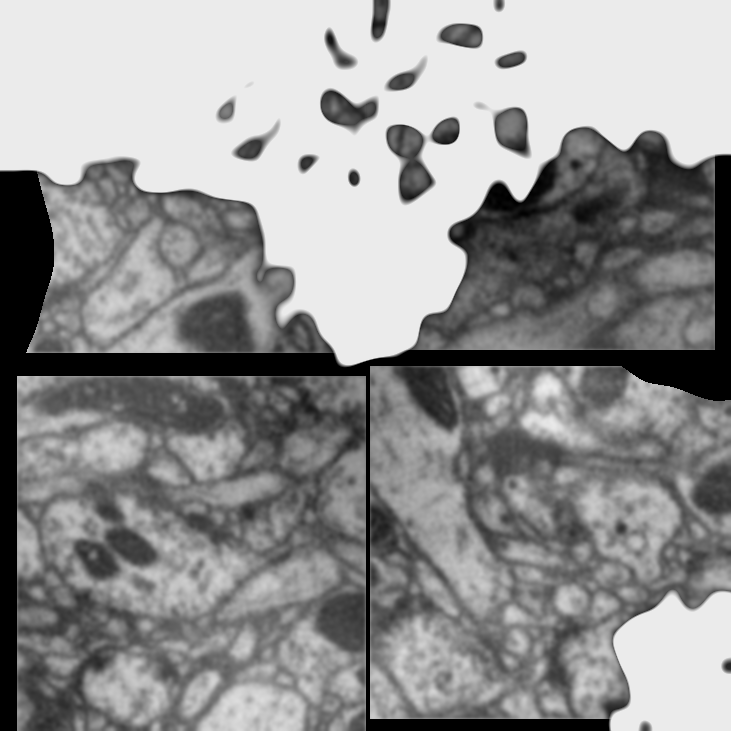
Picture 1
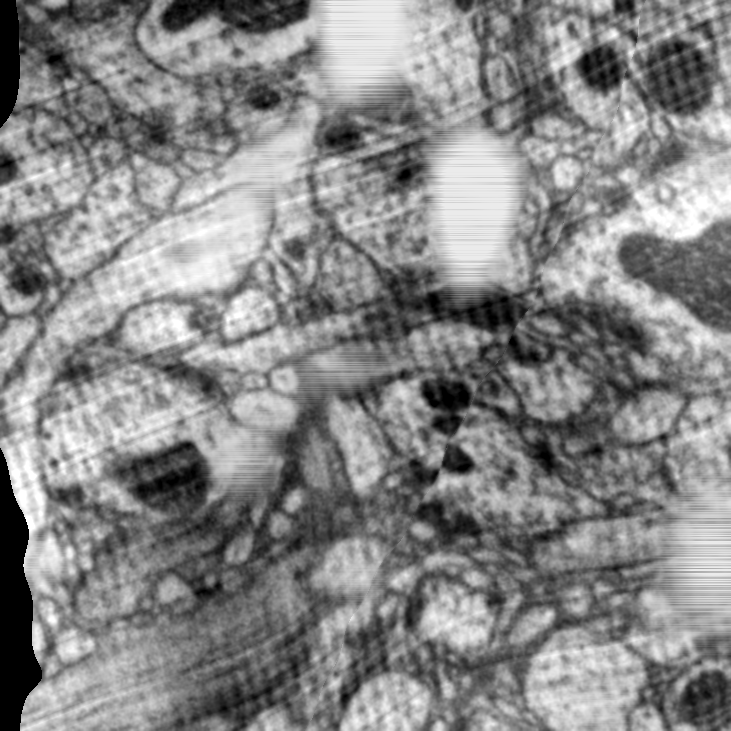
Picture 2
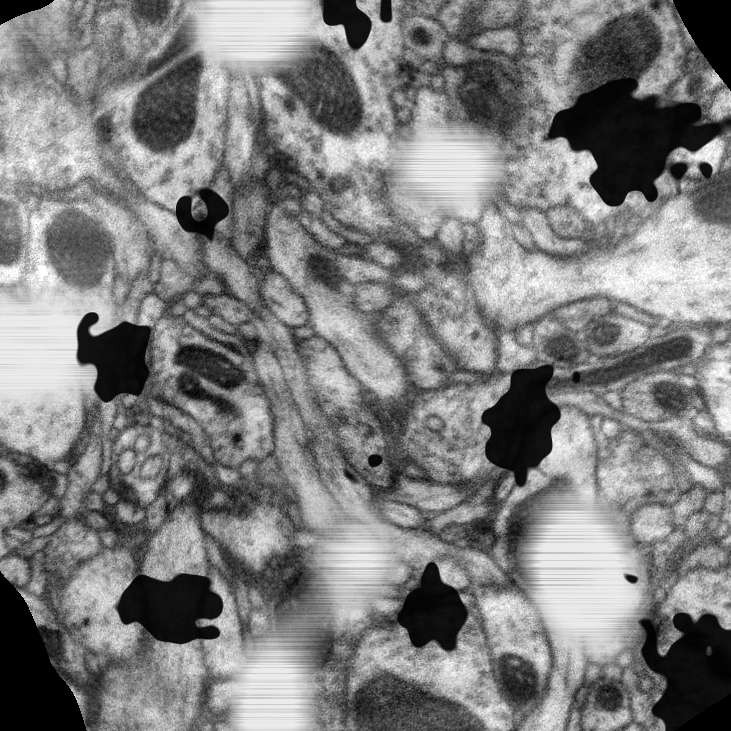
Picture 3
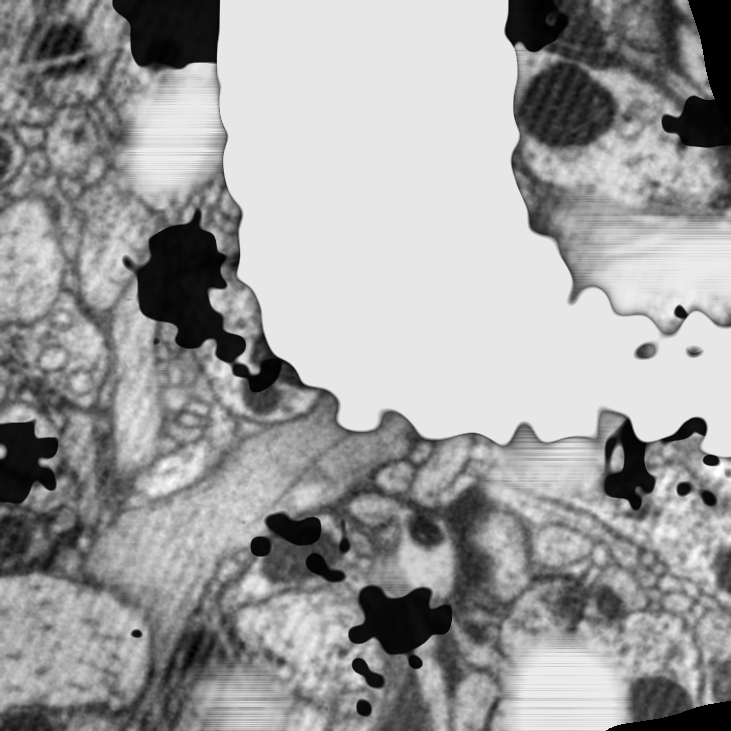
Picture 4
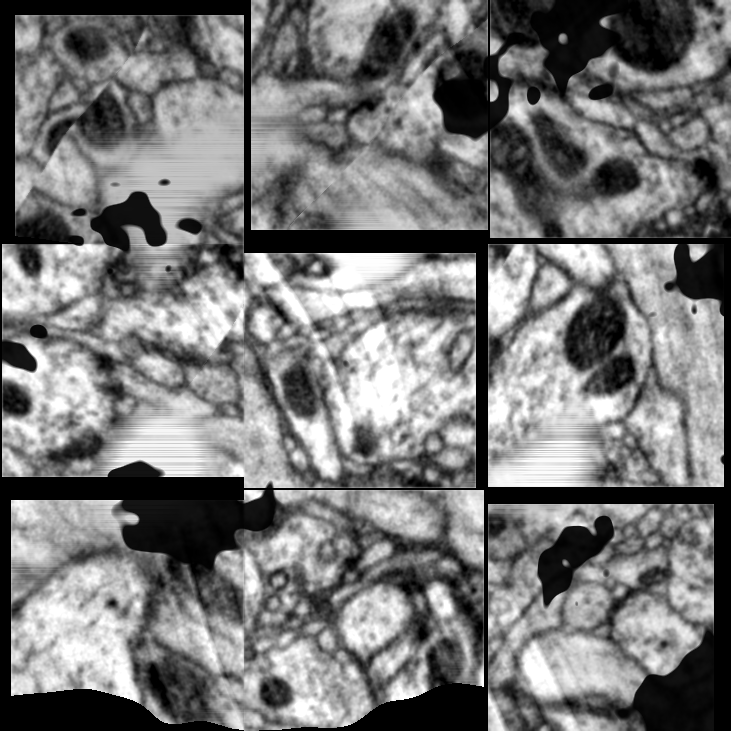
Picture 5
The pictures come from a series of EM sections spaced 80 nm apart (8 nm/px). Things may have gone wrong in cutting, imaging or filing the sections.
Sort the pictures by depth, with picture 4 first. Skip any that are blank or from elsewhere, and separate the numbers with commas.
4, 5, 2, 1, 3

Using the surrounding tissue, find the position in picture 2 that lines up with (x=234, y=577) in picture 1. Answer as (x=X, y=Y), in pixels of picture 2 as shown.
(x=570, y=519)

